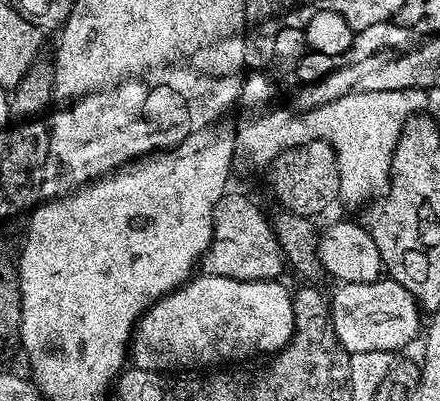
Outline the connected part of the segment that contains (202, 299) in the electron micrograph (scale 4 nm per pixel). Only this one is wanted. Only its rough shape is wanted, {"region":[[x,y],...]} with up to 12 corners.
{"region":[[201,274],[142,315],[141,371],[271,357],[294,325],[283,282]]}

